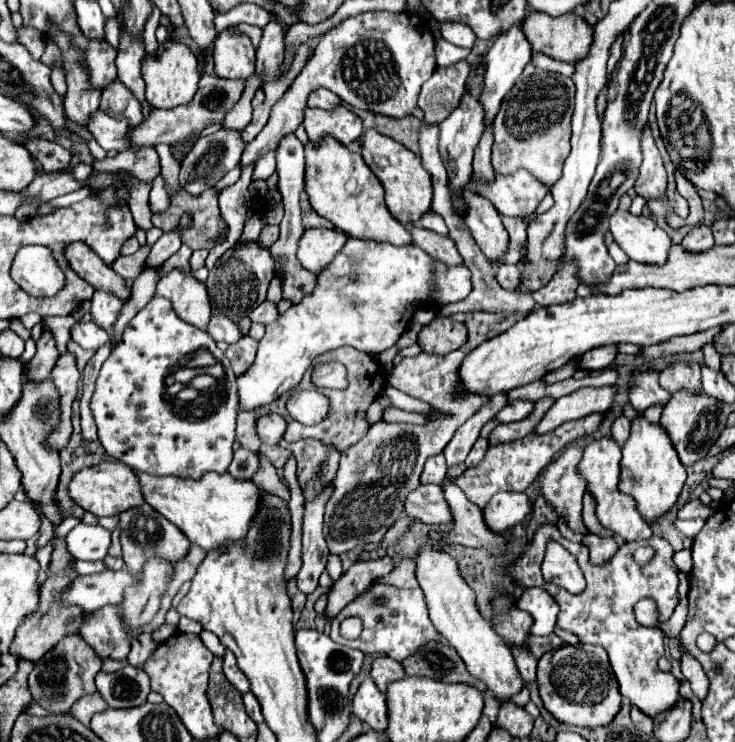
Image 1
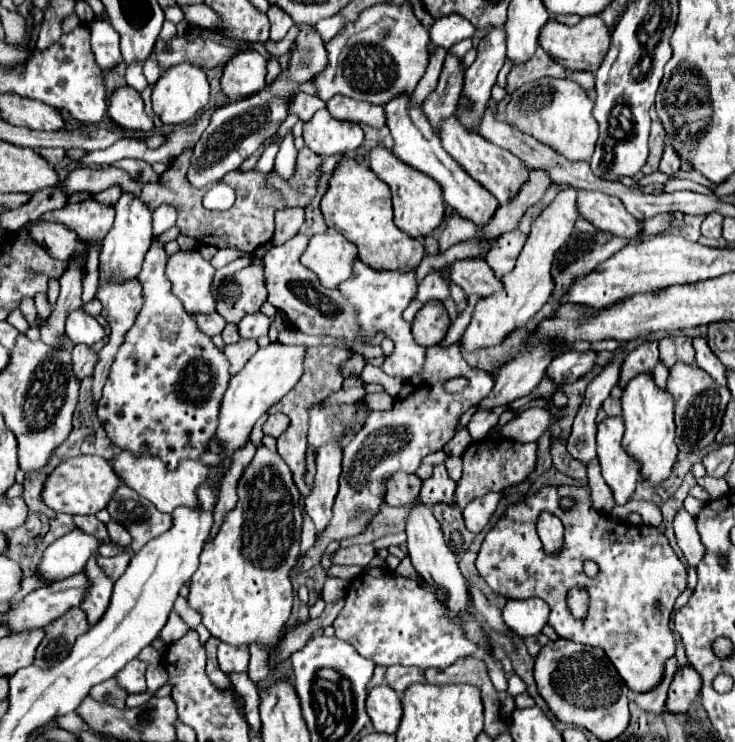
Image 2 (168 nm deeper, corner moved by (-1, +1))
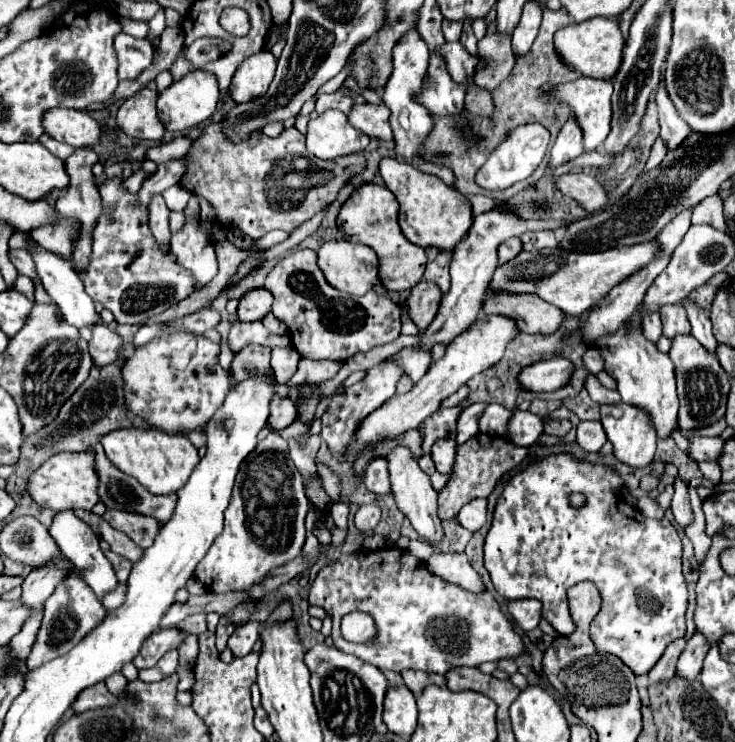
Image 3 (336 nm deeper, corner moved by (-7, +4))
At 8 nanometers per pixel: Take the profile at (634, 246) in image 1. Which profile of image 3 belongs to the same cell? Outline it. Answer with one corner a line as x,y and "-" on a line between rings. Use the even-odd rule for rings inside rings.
582,171
560,175
556,181
556,189
562,191
564,195
576,199
590,213
602,209
608,201
606,191
598,185
594,175
582,173

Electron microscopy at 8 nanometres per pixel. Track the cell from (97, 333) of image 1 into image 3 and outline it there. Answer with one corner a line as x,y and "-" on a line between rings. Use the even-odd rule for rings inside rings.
28,235
28,247
26,247
26,251
32,255
32,261
34,261
34,265
36,265
36,273
38,273
38,277
40,277
40,281
42,281
46,293
50,295
50,299
62,309
64,319
66,319
70,325
78,327
78,329
80,329
80,327
86,327
86,325
88,325
88,327
94,327
94,325
100,321
100,317
96,315
96,311
94,311
94,301
86,295
84,285
82,285
80,277
78,277
76,271
74,271
74,265
72,265
70,261
66,261
66,259
60,259
56,253
52,253
52,251
40,247
40,243
36,243
30,235

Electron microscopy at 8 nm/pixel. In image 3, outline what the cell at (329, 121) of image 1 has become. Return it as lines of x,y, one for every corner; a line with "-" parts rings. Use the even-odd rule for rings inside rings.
326,111
308,123
306,147
318,159
332,161
352,155
364,151
368,143
370,139
356,131
340,111

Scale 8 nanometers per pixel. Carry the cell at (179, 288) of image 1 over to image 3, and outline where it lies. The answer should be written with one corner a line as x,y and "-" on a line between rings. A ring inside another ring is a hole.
186,217
182,229
178,233
172,233
170,249
176,255
178,263
192,271
198,287
216,277
218,261
214,253
214,243
208,233
200,231
198,217

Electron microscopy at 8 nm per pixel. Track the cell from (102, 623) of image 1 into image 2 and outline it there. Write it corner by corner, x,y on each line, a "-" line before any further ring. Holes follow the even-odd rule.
96,558
88,560
84,572
86,572
88,580
92,582
92,588
80,608
84,610
90,626
94,626
94,622
98,622
98,618
102,618
102,614
106,612
106,606
110,604
114,582
96,566

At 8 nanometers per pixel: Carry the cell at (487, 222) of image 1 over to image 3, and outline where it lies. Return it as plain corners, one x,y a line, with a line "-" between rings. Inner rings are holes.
410,29
402,35
402,39
392,49
392,59
394,59
394,71
384,87
384,103
392,111
390,125
392,125
394,139
396,139
396,155
412,161
414,155
418,155
418,157
422,155
422,143
430,135
430,129
434,129
430,111
412,99
412,95
414,95
414,91
418,91
424,71
428,67
428,47
418,29

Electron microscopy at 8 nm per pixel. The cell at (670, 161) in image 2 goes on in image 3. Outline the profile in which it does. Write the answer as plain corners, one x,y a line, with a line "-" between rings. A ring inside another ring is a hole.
660,79
660,87
656,89
656,105
658,105
658,119
660,119
660,137
668,143
670,149
676,149
686,135
690,135
690,127
688,123
684,123
684,119
680,119
672,99
666,93
664,87
664,79

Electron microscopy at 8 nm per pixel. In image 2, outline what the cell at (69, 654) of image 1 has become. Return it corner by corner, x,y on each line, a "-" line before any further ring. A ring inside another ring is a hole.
70,608
64,616
46,626
46,636
36,650
34,666
54,664
70,652
76,638
90,630
88,620
80,608

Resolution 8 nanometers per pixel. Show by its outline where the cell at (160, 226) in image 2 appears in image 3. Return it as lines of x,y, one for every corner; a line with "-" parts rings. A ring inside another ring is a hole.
176,185
176,187
168,187
162,197
166,201
166,205
170,207
170,211
184,211
184,207
188,205
188,199
190,199
190,191
184,189
182,185

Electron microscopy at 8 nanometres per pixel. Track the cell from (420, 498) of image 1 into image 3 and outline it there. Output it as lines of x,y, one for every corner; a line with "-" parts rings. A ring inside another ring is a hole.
372,459
368,467
364,467
364,485
368,491
374,491
378,495
390,493
390,479
388,479
388,469
386,469
386,459

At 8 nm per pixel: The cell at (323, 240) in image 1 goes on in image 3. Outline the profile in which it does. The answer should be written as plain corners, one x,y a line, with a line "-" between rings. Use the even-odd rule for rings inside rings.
352,241
324,243
318,251
318,267
322,269
322,273
326,275
326,281
332,287
346,291
350,295
364,295
372,287
376,287
376,283
380,283
380,277
376,271
376,253
370,247
364,247
360,243
352,243

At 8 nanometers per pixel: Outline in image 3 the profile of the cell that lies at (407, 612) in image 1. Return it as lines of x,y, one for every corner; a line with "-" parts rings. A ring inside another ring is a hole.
384,547
378,551
344,553
322,567
308,589
308,603
332,615
334,647
356,655
380,671
420,669
448,673
454,667
478,667
484,661
518,659
524,641
514,631
490,591
472,593
432,575
426,563
408,551
-
350,611
366,611
376,617
376,645
354,645
340,635
340,619

